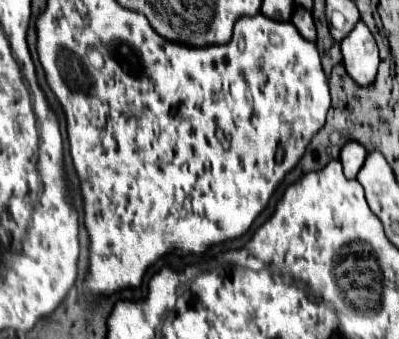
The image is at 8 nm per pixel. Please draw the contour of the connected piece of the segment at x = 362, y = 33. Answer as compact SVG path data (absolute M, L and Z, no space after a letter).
M359 21L355 29L341 41L343 65L357 85L371 85L379 67L379 49L369 27Z

